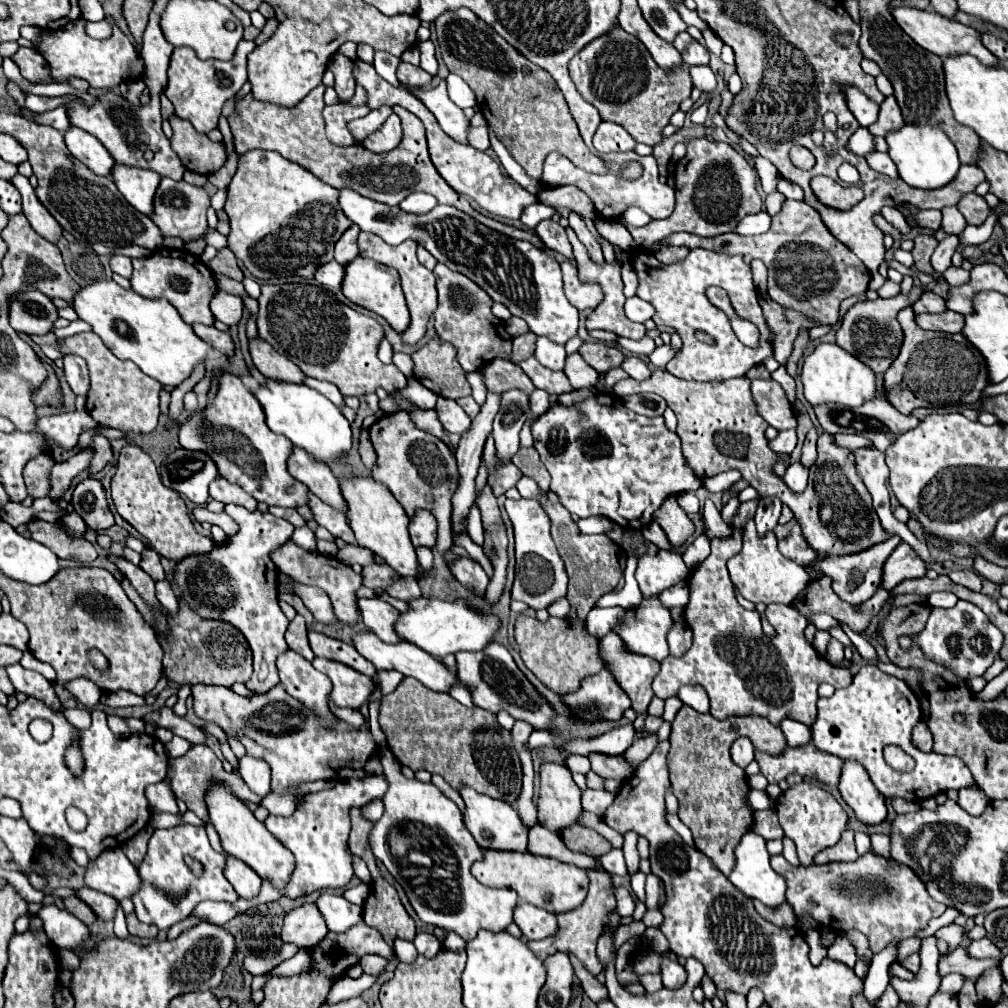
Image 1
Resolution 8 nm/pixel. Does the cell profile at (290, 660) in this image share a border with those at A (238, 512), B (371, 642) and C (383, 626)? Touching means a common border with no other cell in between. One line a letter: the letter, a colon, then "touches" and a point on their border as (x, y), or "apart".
A: touches (276, 665)
B: apart
C: apart

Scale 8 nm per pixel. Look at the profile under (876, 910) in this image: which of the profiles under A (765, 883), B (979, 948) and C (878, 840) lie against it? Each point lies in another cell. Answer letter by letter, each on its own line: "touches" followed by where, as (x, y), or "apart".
A: touches (781, 877)
B: apart
C: touches (878, 854)

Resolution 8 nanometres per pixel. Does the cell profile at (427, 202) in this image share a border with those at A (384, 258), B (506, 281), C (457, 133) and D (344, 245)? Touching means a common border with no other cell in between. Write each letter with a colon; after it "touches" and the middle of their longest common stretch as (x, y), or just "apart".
A: apart
B: touches (415, 213)
C: apart
D: apart

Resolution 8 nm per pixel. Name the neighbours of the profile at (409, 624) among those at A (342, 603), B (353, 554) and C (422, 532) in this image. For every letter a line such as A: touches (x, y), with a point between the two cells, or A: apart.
A: apart
B: apart
C: apart

